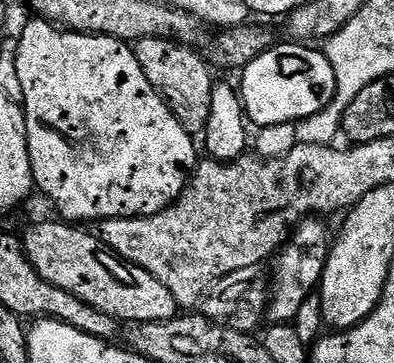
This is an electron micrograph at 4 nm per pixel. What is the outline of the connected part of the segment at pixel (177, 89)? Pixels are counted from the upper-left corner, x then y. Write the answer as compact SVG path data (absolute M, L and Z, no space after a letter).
M140 39L135 47L135 55L143 66L145 77L166 99L177 121L181 121L186 131L202 132L209 121L213 86L213 71L206 58L200 52L198 55L190 46L169 39Z

